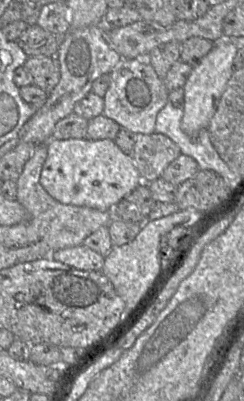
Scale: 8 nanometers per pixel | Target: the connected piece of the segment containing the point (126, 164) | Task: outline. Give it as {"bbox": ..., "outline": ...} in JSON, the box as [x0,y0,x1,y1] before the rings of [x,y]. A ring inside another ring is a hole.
{"bbox":[40,139,141,218],"outline":[[[50,139],[45,144],[47,158],[40,183],[60,203],[112,211],[113,218],[115,205],[141,183],[131,155],[123,153],[113,140]]]}

